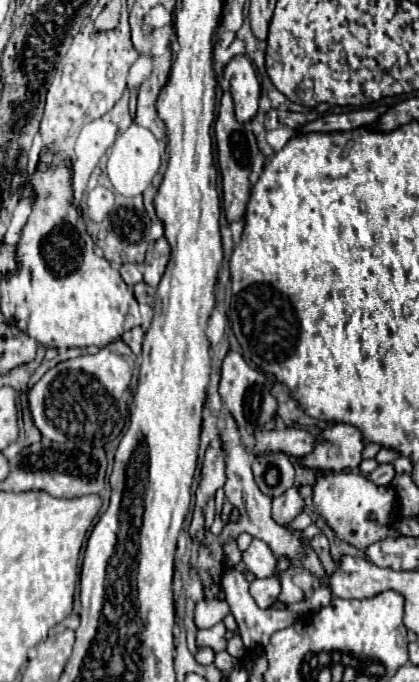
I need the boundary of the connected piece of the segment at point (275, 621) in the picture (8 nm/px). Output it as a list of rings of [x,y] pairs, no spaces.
[[[227,569],[223,571],[223,589],[225,589],[225,595],[227,595],[227,603],[231,607],[231,613],[235,615],[237,619],[237,625],[239,625],[239,635],[247,647],[247,651],[259,651],[261,647],[265,647],[265,643],[269,643],[271,635],[279,629],[285,629],[289,625],[293,625],[297,621],[297,613],[293,611],[287,611],[287,609],[261,609],[257,607],[257,603],[253,603],[253,597],[249,595],[249,583],[245,579],[245,575],[239,571],[239,569]]]

